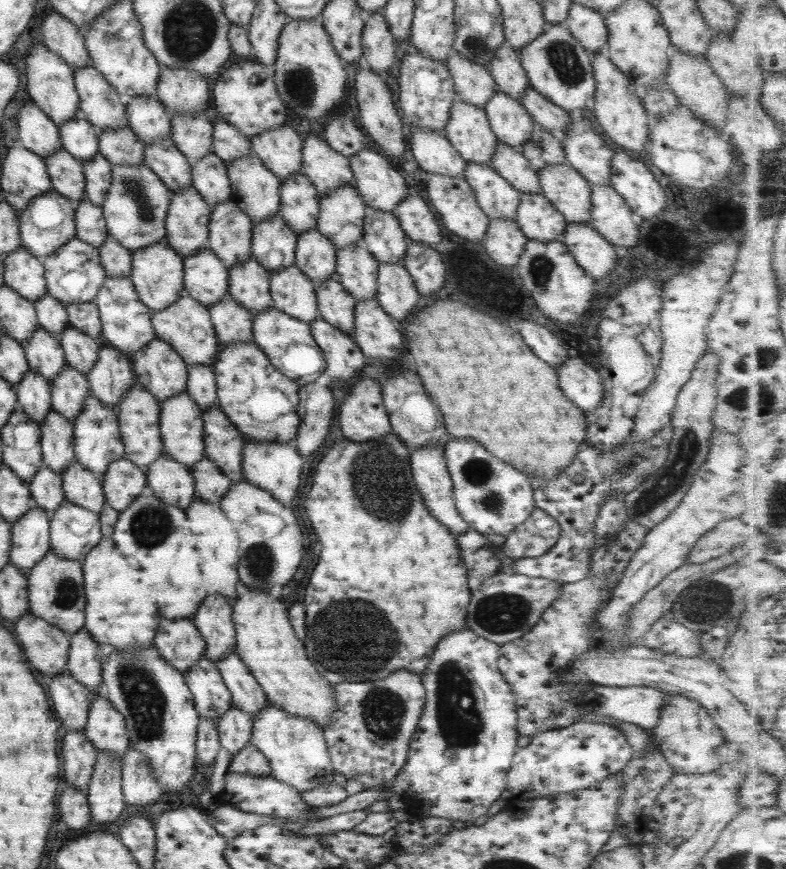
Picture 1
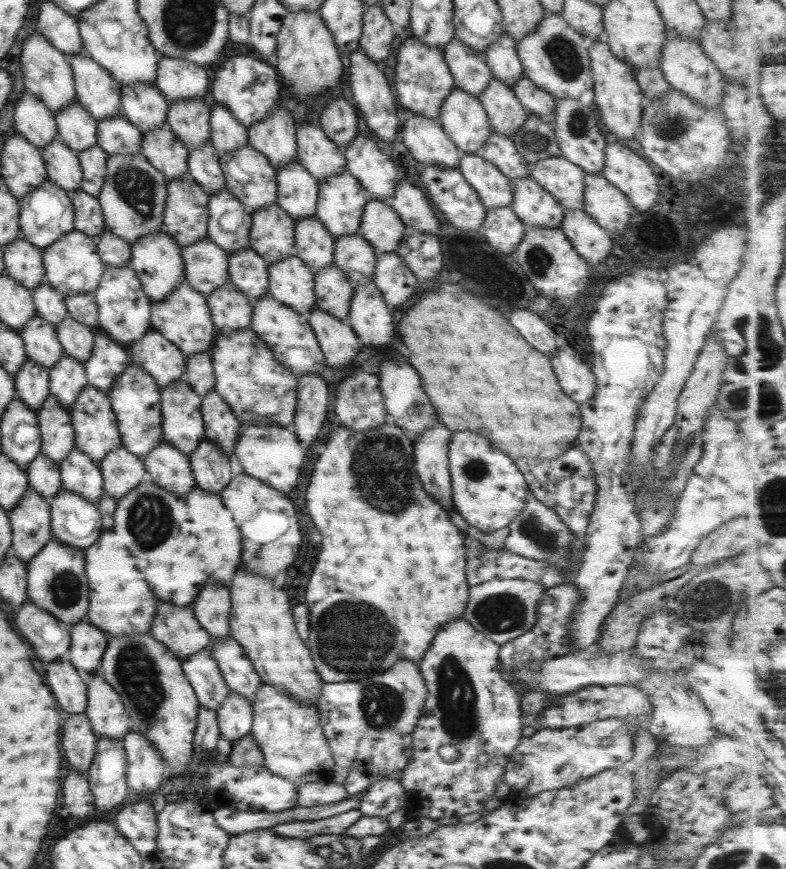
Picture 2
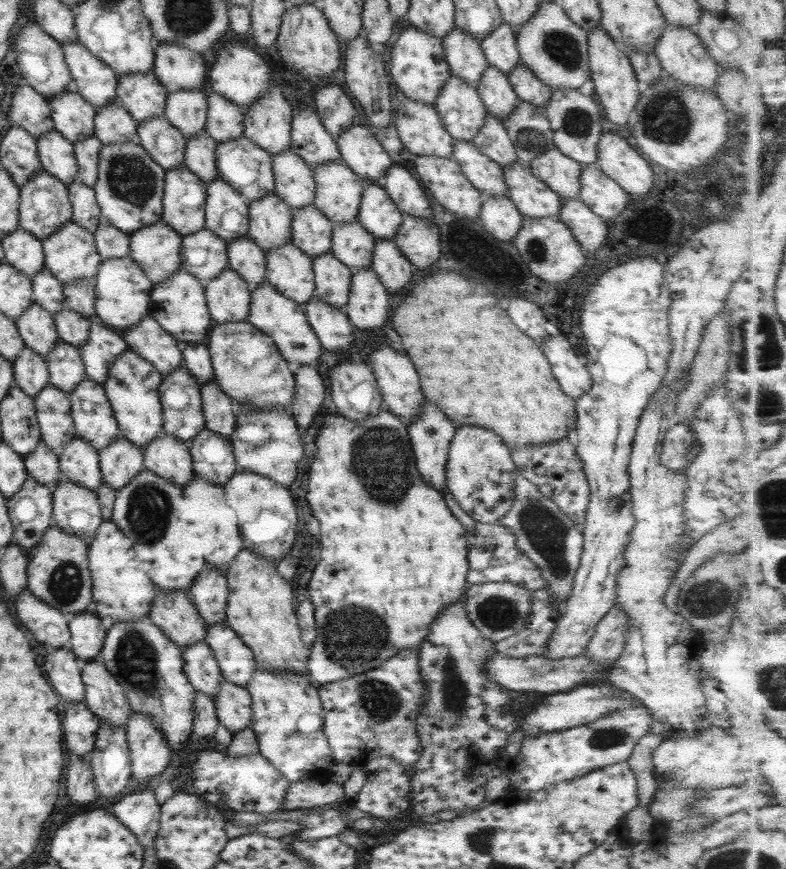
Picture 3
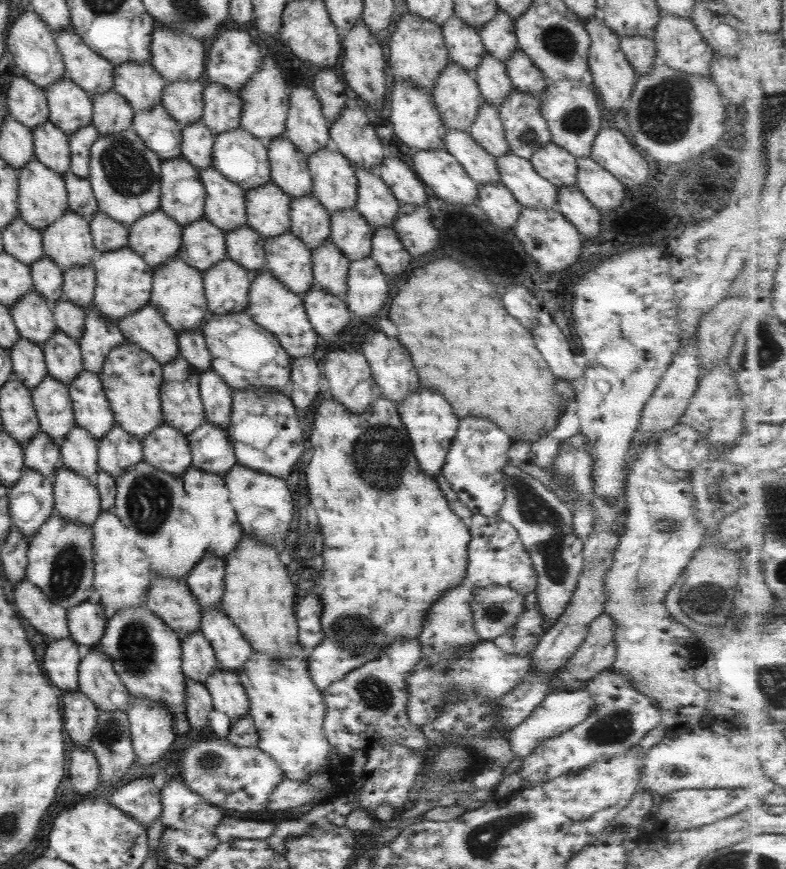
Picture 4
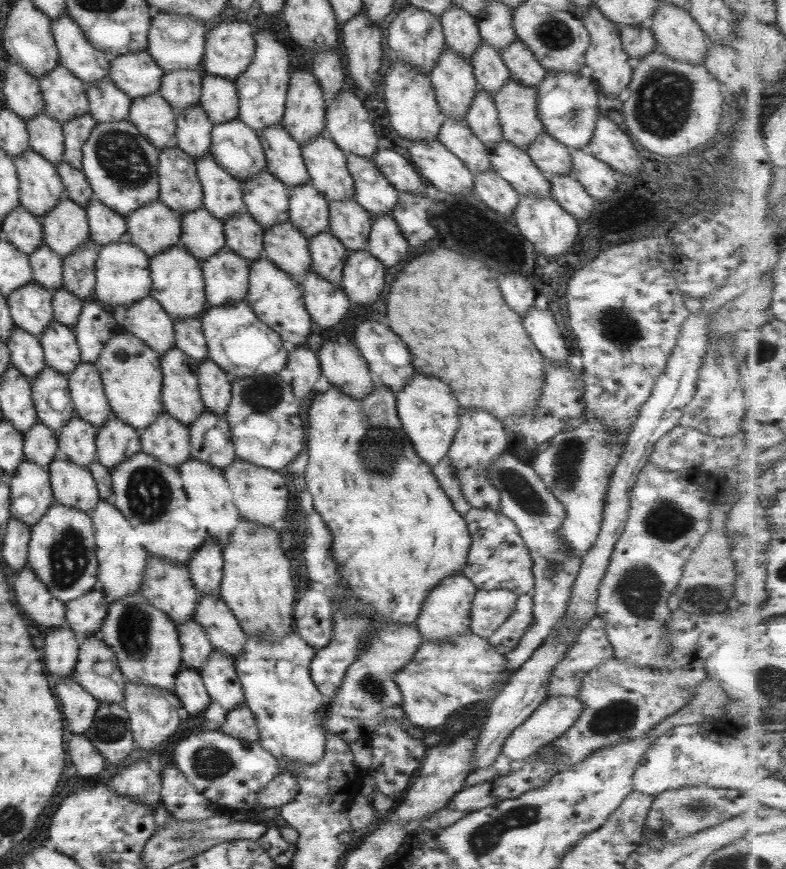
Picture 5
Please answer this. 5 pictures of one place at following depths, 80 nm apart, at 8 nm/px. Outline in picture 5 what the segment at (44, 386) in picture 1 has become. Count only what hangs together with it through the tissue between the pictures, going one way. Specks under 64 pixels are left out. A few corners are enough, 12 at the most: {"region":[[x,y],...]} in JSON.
{"region":[[14,326],[9,365],[33,381],[45,365],[38,339]]}

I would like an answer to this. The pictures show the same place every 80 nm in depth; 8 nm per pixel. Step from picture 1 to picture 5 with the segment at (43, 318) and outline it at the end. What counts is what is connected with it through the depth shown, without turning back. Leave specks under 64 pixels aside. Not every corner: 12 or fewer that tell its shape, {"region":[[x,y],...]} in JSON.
{"region":[[45,243],[28,255],[31,280],[53,293],[62,260]]}

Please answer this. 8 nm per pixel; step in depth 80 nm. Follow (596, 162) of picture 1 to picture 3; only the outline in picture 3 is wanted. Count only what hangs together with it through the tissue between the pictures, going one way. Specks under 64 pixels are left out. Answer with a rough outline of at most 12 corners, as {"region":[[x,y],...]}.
{"region":[[553,88],[543,106],[554,146],[596,162],[601,108],[577,88]]}

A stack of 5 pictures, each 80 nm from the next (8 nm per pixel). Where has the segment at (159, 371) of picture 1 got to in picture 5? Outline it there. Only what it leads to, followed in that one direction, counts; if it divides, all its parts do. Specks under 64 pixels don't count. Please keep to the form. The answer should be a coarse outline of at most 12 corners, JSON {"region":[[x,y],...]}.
{"region":[[149,295],[110,312],[118,329],[158,356],[174,348],[173,320]]}

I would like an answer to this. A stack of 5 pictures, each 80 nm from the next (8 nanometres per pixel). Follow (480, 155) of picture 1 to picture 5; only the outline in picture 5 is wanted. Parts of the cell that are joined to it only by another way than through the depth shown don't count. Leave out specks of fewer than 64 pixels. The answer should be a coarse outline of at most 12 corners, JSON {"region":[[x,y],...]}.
{"region":[[444,46],[428,77],[440,113],[464,119],[477,89]]}

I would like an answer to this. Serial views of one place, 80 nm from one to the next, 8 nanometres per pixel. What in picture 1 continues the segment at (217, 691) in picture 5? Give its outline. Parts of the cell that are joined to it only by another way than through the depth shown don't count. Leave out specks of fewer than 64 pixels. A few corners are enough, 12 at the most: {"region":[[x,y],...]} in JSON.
{"region":[[229,709],[217,721],[218,742],[231,757],[249,742],[252,717]]}

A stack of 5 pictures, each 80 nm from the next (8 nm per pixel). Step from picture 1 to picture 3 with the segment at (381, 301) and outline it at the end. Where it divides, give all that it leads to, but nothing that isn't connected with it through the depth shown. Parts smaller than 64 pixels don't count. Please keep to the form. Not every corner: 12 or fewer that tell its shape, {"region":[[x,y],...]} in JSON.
{"region":[[393,238],[375,240],[370,267],[391,296],[411,282]]}

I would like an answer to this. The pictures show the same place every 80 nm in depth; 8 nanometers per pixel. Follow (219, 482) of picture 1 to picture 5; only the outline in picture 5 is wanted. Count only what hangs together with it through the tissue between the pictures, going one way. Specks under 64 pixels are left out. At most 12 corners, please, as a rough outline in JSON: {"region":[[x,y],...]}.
{"region":[[204,408],[188,426],[190,456],[235,459],[228,421]]}

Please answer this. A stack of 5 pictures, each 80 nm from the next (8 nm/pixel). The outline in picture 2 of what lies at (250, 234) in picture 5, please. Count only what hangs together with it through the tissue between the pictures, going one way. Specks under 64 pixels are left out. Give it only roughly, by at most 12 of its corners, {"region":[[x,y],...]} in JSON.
{"region":[[249,246],[228,254],[228,281],[253,302],[268,265]]}

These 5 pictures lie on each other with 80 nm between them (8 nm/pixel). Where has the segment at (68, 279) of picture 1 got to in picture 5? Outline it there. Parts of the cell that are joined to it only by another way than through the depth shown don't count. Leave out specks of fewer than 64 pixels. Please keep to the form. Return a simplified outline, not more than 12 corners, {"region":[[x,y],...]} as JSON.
{"region":[[63,195],[40,223],[60,257],[88,238],[86,213]]}

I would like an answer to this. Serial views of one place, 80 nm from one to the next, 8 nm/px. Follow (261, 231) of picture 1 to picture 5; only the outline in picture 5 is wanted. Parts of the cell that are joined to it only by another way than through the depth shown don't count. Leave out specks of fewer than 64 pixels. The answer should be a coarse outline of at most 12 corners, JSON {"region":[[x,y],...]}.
{"region":[[267,170],[243,182],[244,210],[264,231],[288,220],[291,189]]}

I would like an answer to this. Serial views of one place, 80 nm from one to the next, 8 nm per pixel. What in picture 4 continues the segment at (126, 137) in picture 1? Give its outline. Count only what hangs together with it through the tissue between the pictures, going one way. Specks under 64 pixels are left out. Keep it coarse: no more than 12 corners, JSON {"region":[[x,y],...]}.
{"region":[[112,88],[90,97],[98,134],[119,136],[134,113]]}

